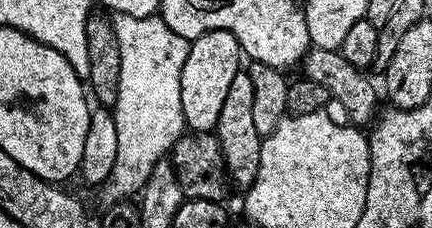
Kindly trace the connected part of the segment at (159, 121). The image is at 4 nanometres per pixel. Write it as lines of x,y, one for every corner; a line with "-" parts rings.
120,16
115,23
121,54
119,97
115,108
119,153
115,169
104,184
106,204
140,196
151,177
151,169
172,152
173,146
186,134
181,100
183,61
189,56
190,40
179,37
159,17
136,19

